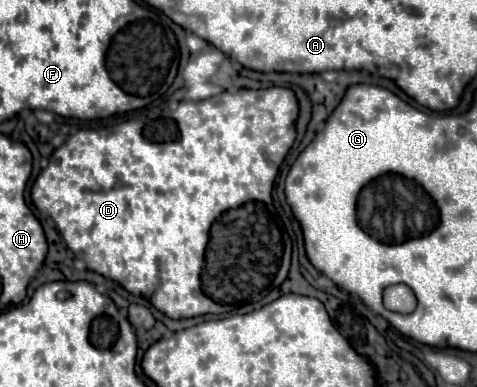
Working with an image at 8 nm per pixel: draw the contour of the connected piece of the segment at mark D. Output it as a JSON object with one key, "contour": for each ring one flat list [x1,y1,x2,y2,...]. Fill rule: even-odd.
{"contour":[[288,87,284,89,244,89,238,93,220,93,216,97,210,97,206,101,182,101,174,111,162,111,162,113,152,113,150,109,144,113,136,113,134,119,128,119,118,125,102,127,102,129,88,129,88,131,78,131,72,135,60,149,54,151,50,165,38,175,34,187,32,187,32,201,34,205,48,213,60,235,64,237,68,249,74,251,74,255,82,261,86,261,88,269,120,283,126,291,130,293,142,293,148,297,148,301,160,309,164,315,170,319,184,319,184,317,196,317,196,315,206,315,206,313,230,313,246,303,256,303,262,301,274,287,282,285,286,281,286,273,282,273,282,261,292,259,292,247,294,247,294,237,290,237,296,229,300,229,298,223,290,223,290,231,282,231,276,227,274,221,274,203,272,203,272,187,274,179,278,175,278,169,290,151,294,139,296,139,296,119,298,119,298,99,296,93],[222,219,224,231,222,233,236,233,238,235,238,251,232,251,230,245,228,249,224,247,224,267,216,269,220,277,212,277,212,283,208,285,202,277,204,265,206,265,206,245,208,245,208,235,210,227,216,225,216,221]]}

